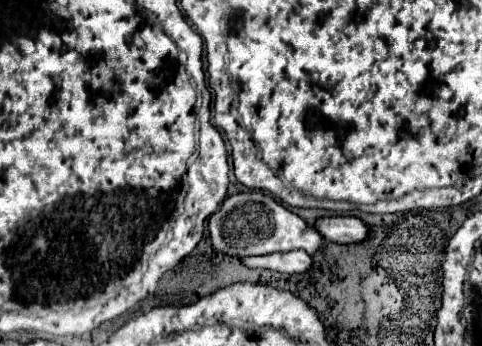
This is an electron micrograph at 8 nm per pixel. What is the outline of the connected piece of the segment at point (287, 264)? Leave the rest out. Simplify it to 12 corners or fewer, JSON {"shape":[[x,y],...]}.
{"shape":[[302,250],[244,258],[246,268],[300,274],[312,266]]}

